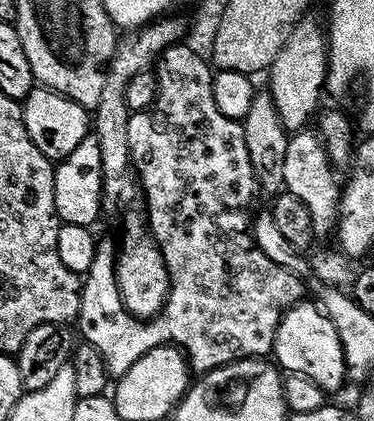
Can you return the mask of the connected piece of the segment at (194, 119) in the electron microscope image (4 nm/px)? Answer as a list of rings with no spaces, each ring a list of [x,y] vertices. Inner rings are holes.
[[[185,41],[172,43],[170,47],[163,49],[163,53],[158,57],[155,64],[157,73],[157,96],[155,101],[146,111],[132,112],[127,125],[129,157],[133,160],[133,170],[139,180],[143,199],[145,195],[146,201],[149,202],[147,231],[157,242],[157,248],[161,250],[161,255],[165,259],[167,273],[169,274],[169,296],[165,298],[165,304],[161,306],[161,312],[151,319],[138,319],[136,315],[131,314],[125,308],[125,304],[122,303],[121,290],[117,288],[114,248],[112,251],[111,248],[105,247],[105,245],[98,246],[95,261],[91,261],[91,269],[85,272],[81,280],[81,300],[79,301],[79,313],[75,320],[75,327],[79,335],[79,330],[81,330],[80,338],[84,342],[95,345],[95,349],[99,349],[99,353],[103,353],[103,361],[107,365],[110,376],[113,377],[127,373],[127,369],[131,369],[131,365],[135,365],[135,361],[139,361],[139,357],[143,357],[143,353],[151,353],[151,349],[170,345],[181,348],[190,368],[197,373],[213,371],[217,367],[234,363],[240,359],[255,359],[268,356],[272,352],[281,318],[285,316],[290,307],[294,307],[296,303],[302,302],[306,298],[305,287],[301,284],[304,283],[302,278],[288,271],[286,267],[275,265],[275,261],[271,261],[271,257],[267,257],[267,253],[263,253],[263,249],[259,249],[257,242],[251,238],[251,219],[248,214],[245,216],[245,211],[241,208],[249,199],[249,183],[251,187],[249,154],[245,151],[241,123],[238,120],[223,117],[223,113],[219,113],[219,109],[215,105],[215,97],[211,93],[211,85],[215,74],[214,68],[206,56],[204,59],[195,48],[188,47],[187,44],[188,42]]]

